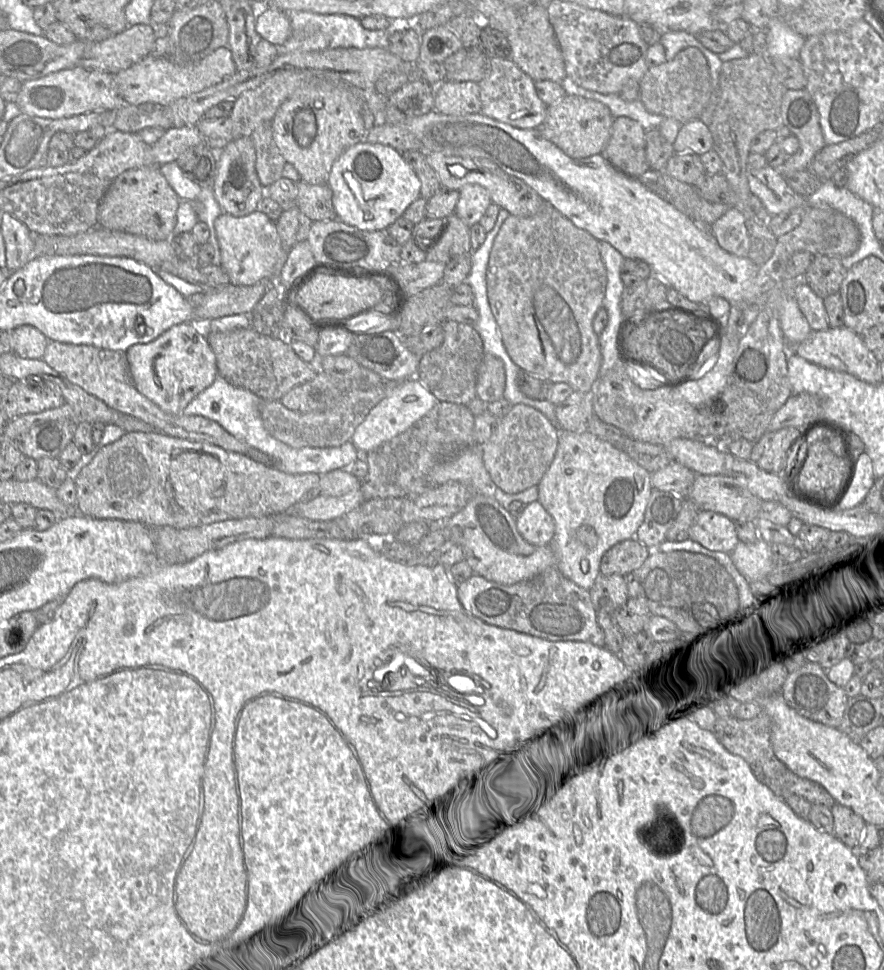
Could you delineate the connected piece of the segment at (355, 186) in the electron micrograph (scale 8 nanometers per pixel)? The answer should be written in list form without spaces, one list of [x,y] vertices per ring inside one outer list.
[[[365,140],[350,147],[338,157],[332,165],[327,184],[332,190],[336,219],[362,231],[387,230],[420,197],[421,189],[421,182],[416,173],[394,148],[371,144]]]

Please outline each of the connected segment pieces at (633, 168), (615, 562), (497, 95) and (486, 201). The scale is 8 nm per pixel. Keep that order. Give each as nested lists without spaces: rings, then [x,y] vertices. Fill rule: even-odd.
[[[628,117],[613,120],[610,138],[601,155],[630,177],[640,177],[650,169],[645,154],[645,130]]]
[[[636,538],[624,540],[608,549],[600,561],[600,575],[625,576],[643,565],[651,550]]]
[[[492,58],[490,73],[477,84],[481,114],[519,129],[537,129],[545,120],[548,106],[538,97],[534,81],[510,58]]]
[[[467,184],[460,190],[455,214],[468,226],[479,224],[492,203],[488,191],[477,184]]]

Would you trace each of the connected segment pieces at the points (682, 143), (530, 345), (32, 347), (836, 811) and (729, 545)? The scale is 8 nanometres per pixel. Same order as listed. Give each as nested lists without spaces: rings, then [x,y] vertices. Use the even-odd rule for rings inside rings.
[[[699,118],[684,123],[673,143],[675,153],[691,153],[701,156],[713,149],[711,131]]]
[[[545,202],[542,210],[531,217],[510,215],[502,224],[494,239],[486,270],[487,298],[492,314],[501,332],[504,348],[512,361],[523,371],[551,383],[566,383],[573,391],[593,392],[600,377],[601,353],[598,335],[594,332],[592,322],[596,312],[603,306],[607,285],[607,272],[598,249],[598,241],[585,230],[576,227],[550,203]]]
[[[23,325],[11,331],[12,352],[25,359],[42,359],[48,344],[45,335],[33,326]]]
[[[837,802],[831,807],[831,813],[834,820],[833,835],[847,847],[858,849],[866,822],[853,810]]]
[[[700,510],[689,530],[689,539],[703,547],[731,553],[739,542],[735,521],[712,511]]]

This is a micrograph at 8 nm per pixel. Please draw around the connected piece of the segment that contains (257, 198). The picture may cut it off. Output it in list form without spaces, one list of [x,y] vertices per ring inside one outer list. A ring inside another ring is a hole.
[[[250,136],[233,139],[218,153],[213,193],[223,213],[243,217],[257,211],[265,196],[265,188],[257,176],[255,162],[255,147]]]

